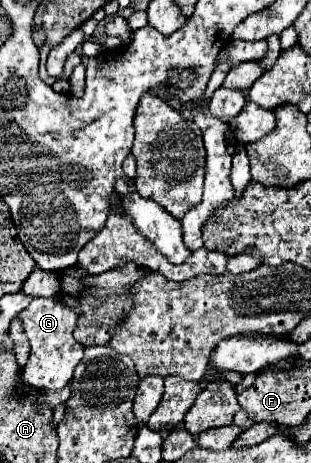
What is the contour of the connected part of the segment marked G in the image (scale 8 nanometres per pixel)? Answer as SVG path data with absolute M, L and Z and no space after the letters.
M58 296L34 298L28 308L20 312L20 320L24 322L24 330L32 346L27 369L23 371L22 378L39 390L62 390L72 380L72 372L84 354L84 346L78 344L72 336L78 322L76 312L68 310L68 306L64 306Z

